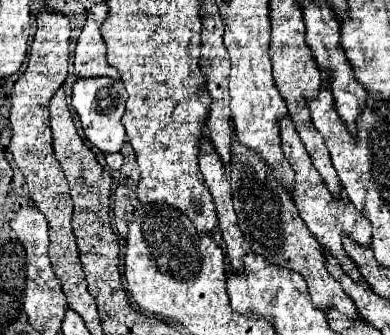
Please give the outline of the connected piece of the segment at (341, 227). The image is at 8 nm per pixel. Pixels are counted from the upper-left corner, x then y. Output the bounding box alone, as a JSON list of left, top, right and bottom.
[281,117,371,287]

